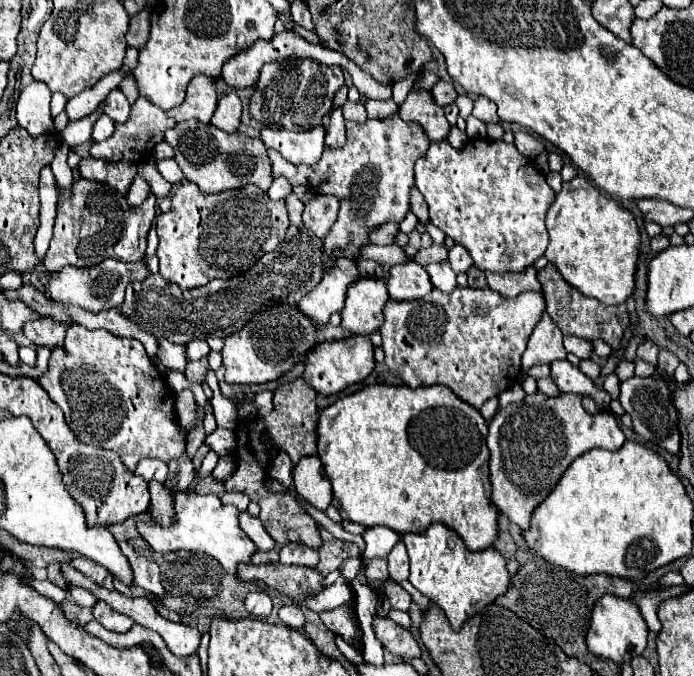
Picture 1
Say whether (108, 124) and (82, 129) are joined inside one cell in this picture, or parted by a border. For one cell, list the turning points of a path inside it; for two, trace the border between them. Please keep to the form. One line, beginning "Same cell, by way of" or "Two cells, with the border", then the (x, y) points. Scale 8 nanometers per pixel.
Two cells, with the border (93, 142), (92, 133), (94, 130), (94, 125), (96, 124), (96, 121), (98, 121), (98, 119), (104, 114)

